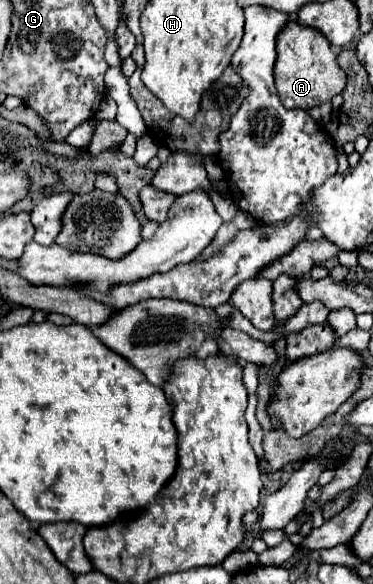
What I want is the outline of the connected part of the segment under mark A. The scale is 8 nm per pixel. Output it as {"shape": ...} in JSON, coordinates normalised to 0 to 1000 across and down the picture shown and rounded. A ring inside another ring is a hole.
{"shape":[[[780,33],[775,46],[764,46],[753,53],[753,63],[743,63],[743,108],[732,132],[753,176],[775,187],[812,190],[887,173],[925,152],[930,142],[930,128],[903,111],[903,91],[887,84],[882,70],[850,57],[850,50],[812,46],[791,33]]]}

